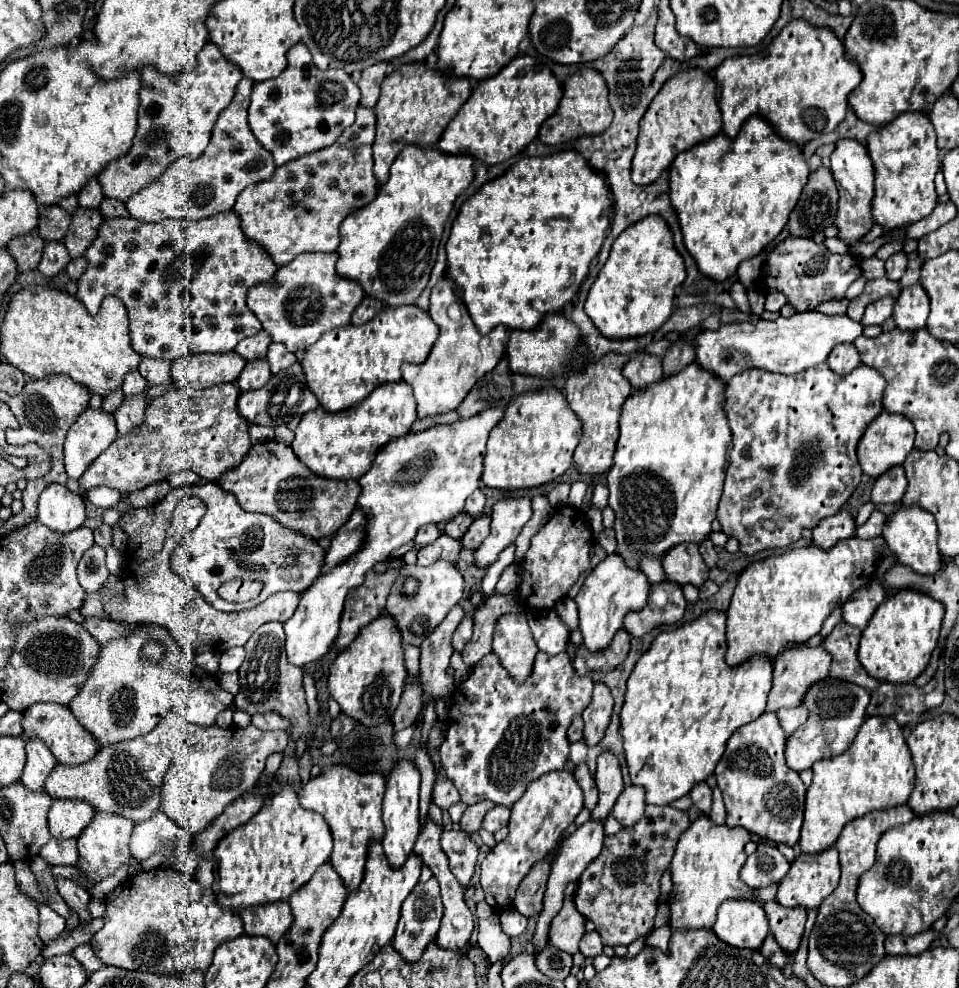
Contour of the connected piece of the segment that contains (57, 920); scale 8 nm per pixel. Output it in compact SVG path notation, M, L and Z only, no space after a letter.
M38 903L38 911L40 911L40 939L44 941L44 945L50 945L54 939L62 935L66 919L42 903Z

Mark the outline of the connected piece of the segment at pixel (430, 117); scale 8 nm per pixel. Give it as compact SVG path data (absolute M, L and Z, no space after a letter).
M422 63L402 65L398 71L392 71L382 81L382 93L374 107L376 113L376 139L374 149L374 175L378 185L384 185L390 177L390 167L404 145L432 147L438 143L448 121L454 119L462 103L470 97L470 81L454 75L438 75L436 71L426 71Z

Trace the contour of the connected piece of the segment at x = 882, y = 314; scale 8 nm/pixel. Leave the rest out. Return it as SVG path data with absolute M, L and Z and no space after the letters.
M882 297L874 303L870 303L864 311L864 317L862 317L862 325L868 327L868 325L882 325L890 315L892 315L892 307L894 307L896 299L894 297Z

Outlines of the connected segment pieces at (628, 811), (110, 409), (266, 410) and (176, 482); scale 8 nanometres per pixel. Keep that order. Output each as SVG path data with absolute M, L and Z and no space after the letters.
M630 785L620 793L620 799L616 801L612 815L622 827L632 827L644 815L644 807L646 807L646 791L642 787Z
M116 389L116 391L112 391L112 395L106 395L104 397L104 401L102 401L102 411L106 411L106 413L114 413L118 407L120 407L120 403L124 401L124 395L122 395L122 389Z
M272 377L272 381L268 383L268 387L256 389L256 391L246 391L238 397L238 415L250 423L250 425L266 425L266 427L276 427L282 425L280 419L272 419L270 417L270 399L276 391L276 383L278 377Z
M180 473L180 475L171 475L168 478L171 488L183 487L190 483L196 483L196 481L198 481L198 477L192 473Z

